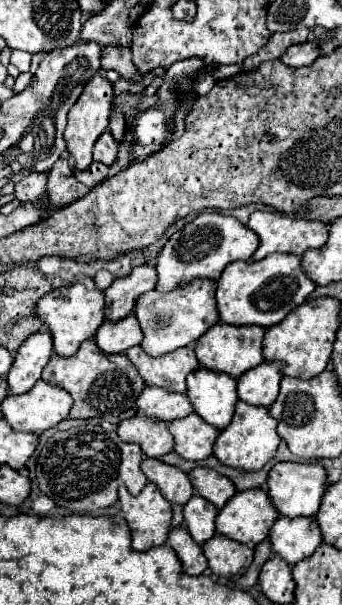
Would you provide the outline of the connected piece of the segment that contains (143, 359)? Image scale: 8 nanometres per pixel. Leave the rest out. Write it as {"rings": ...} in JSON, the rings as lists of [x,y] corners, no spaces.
{"rings":[[[132,346],[126,354],[140,370],[146,384],[160,386],[170,392],[186,392],[186,376],[200,368],[194,346],[184,346],[158,358],[148,356],[140,346]]]}

